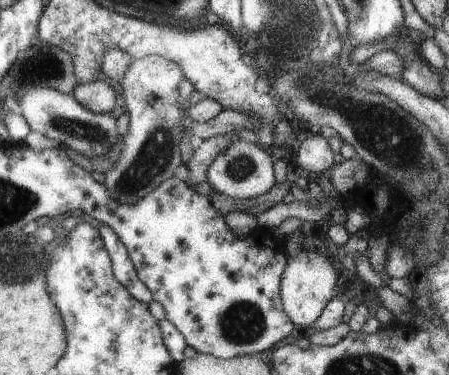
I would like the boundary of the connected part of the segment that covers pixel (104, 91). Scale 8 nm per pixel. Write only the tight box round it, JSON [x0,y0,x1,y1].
[71,77,117,113]

